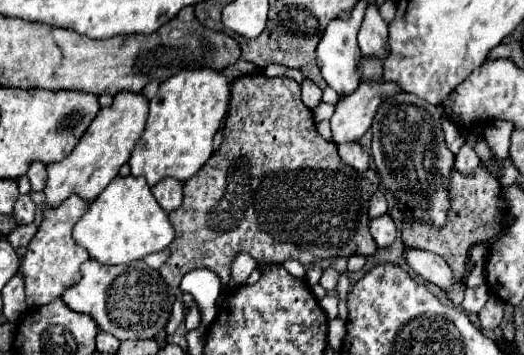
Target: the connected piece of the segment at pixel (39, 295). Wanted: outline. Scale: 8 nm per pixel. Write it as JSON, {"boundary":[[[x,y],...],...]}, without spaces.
{"boundary":[[[73,194],[69,196],[69,200],[63,200],[57,208],[43,206],[43,222],[35,238],[29,242],[27,254],[19,268],[19,272],[25,276],[27,306],[39,308],[41,304],[49,304],[51,300],[61,296],[67,286],[73,286],[81,278],[81,264],[91,256],[73,240],[73,226],[87,212],[89,204],[91,202],[81,200],[81,196]]]}

